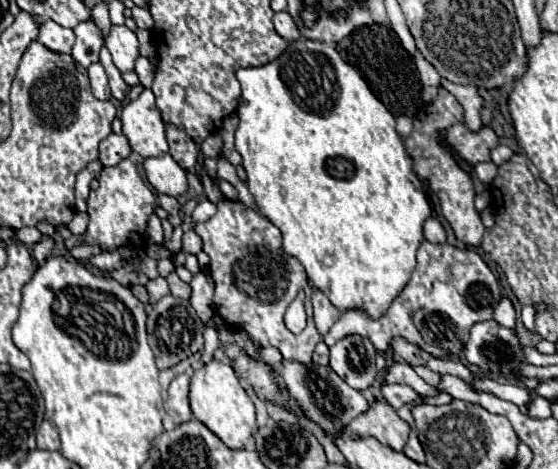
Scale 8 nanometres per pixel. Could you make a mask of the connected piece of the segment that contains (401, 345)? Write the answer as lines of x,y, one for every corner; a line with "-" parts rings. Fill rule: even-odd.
396,337
396,339
392,339
392,351
394,353
398,353
402,359
406,359
410,365
424,365
424,359
418,355
420,353
420,349
416,347
416,345
412,345
412,343
408,343
406,339
400,339
400,337

